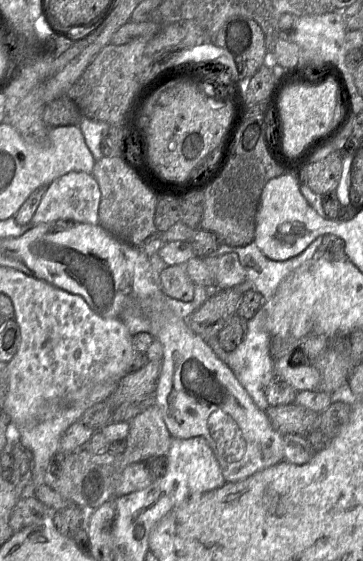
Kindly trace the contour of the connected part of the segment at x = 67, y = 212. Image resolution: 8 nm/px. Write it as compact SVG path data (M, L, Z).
M69 172L46 187L41 202L29 223L30 227L55 221L70 221L76 223L99 224L99 205L101 192L92 174L84 172Z

